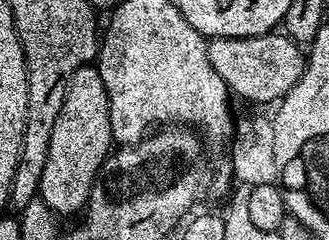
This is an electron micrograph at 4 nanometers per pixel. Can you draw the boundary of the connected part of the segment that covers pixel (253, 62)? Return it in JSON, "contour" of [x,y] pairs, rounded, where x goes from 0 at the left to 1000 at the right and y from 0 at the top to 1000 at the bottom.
{"contour":[[[845,129],[793,138],[775,154],[653,154],[632,183],[632,246],[644,246],[644,279],[657,279],[657,313],[681,329],[702,392],[714,408],[739,404],[748,421],[787,421],[809,438],[818,421],[854,425],[872,388],[900,363],[900,346],[930,308],[930,242],[921,192]]]}

